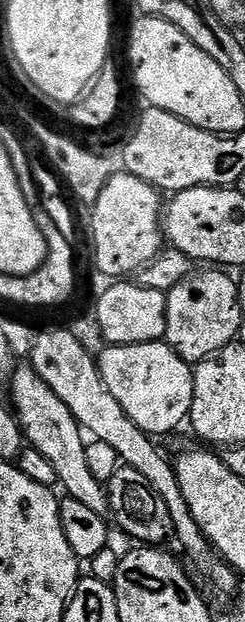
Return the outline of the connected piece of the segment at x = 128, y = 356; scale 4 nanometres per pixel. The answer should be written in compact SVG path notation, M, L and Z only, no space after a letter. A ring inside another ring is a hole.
M166 340L150 341L140 345L107 345L104 353L98 354L99 370L105 379L105 387L109 387L109 395L125 407L125 415L141 427L148 435L155 433L171 433L179 424L186 422L191 415L193 403L193 383L195 375L192 366L183 361L166 343Z

